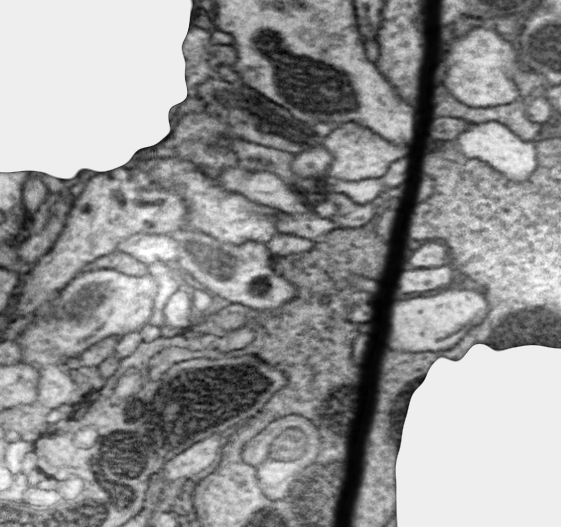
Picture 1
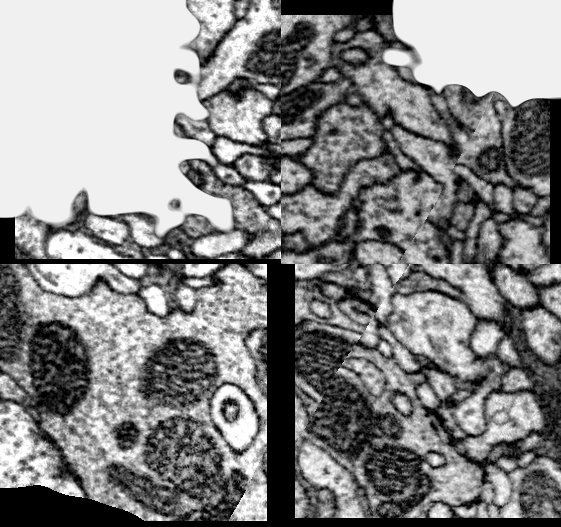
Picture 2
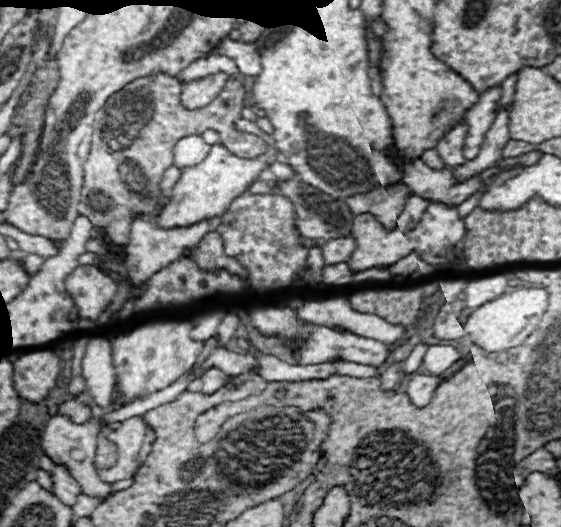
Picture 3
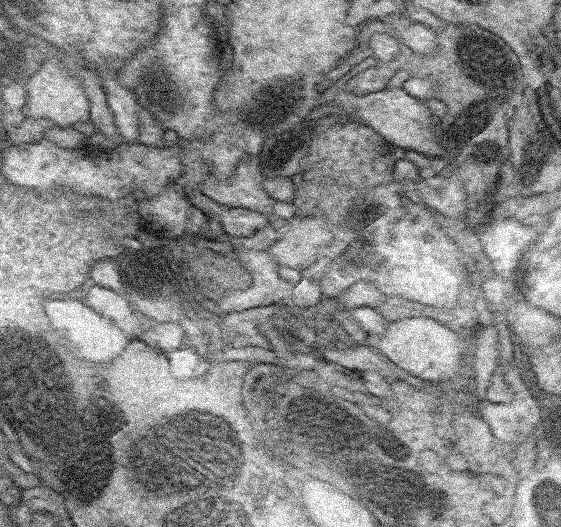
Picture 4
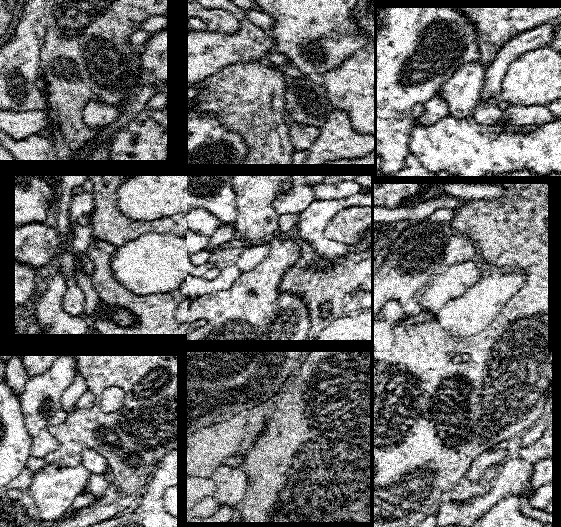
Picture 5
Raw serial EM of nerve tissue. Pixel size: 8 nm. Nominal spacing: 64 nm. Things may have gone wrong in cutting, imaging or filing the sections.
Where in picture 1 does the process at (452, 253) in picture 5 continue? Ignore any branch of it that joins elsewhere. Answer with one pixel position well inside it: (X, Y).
(431, 255)

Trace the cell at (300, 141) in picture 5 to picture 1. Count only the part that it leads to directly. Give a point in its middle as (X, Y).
(314, 163)

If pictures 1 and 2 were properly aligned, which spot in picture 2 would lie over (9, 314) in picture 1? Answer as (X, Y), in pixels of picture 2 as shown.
(524, 349)

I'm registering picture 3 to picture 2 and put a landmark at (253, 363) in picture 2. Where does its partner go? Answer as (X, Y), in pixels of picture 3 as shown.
(316, 455)

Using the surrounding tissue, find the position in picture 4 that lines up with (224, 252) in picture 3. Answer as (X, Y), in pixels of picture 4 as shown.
(391, 178)

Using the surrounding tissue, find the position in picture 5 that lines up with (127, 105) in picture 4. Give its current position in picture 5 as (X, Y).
(464, 78)

